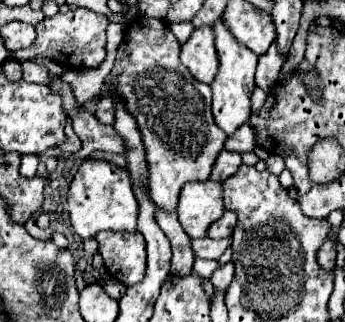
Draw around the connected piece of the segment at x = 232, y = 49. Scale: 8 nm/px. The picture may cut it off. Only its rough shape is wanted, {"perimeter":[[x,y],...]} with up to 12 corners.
{"perimeter":[[212,25],[220,61],[212,115],[232,135],[252,113],[258,55]]}

